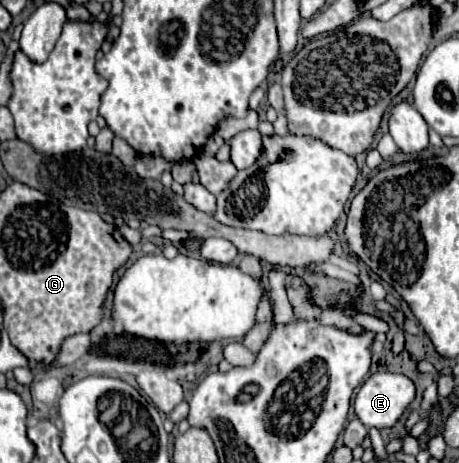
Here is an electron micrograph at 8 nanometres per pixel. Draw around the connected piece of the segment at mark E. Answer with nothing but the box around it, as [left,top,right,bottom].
[355,373,415,429]

